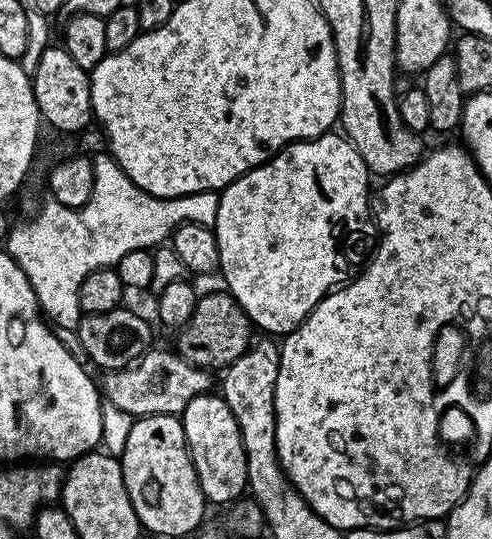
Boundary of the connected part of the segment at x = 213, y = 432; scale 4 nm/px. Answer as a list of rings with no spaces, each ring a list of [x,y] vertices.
[[[220,394],[199,395],[189,402],[179,415],[189,457],[193,459],[193,469],[206,501],[213,504],[229,504],[241,495],[246,495],[247,454],[243,450],[243,438],[235,422],[235,414],[227,406]]]

